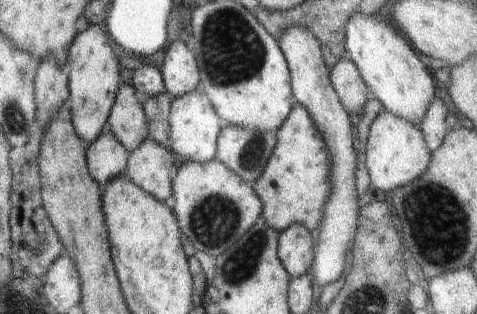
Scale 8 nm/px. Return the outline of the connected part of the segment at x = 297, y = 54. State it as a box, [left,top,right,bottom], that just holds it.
[277,25,360,288]

